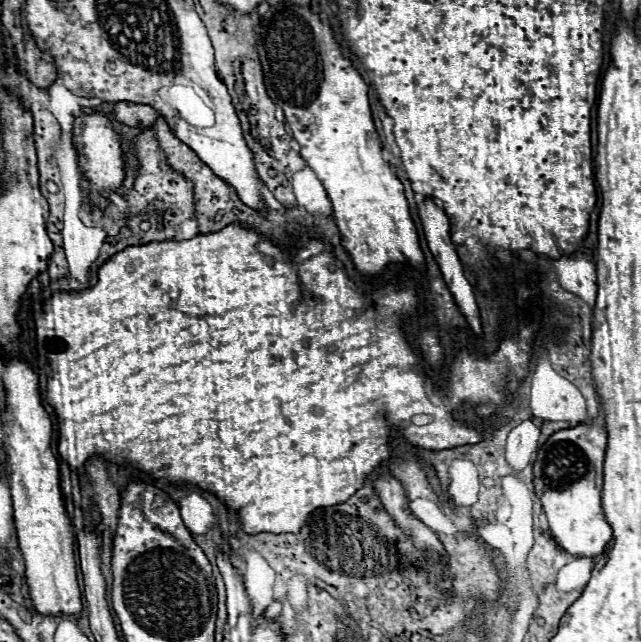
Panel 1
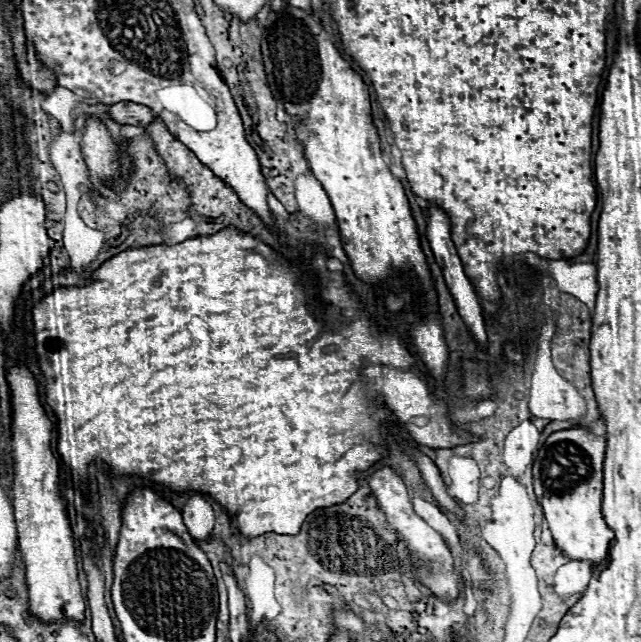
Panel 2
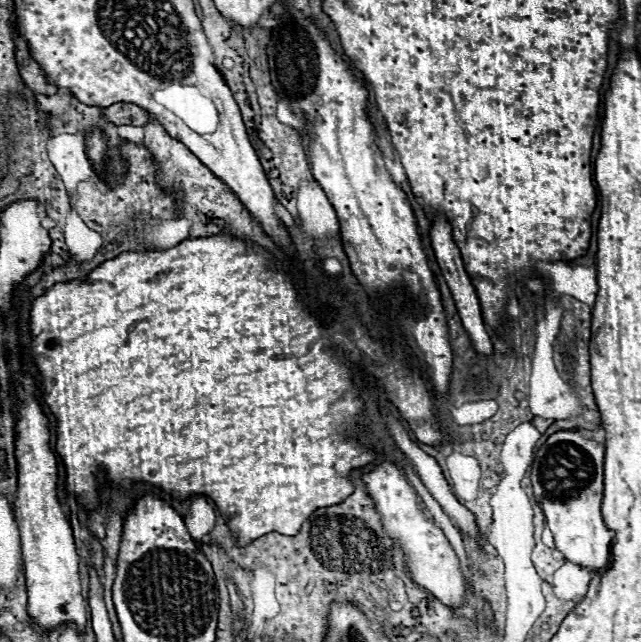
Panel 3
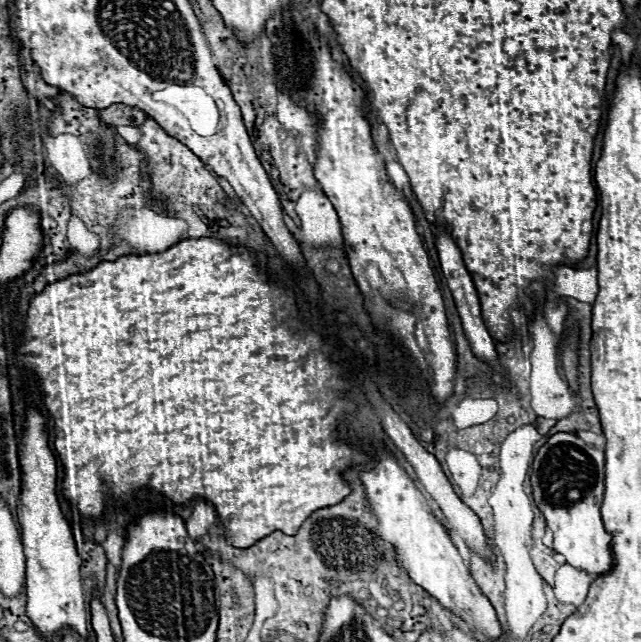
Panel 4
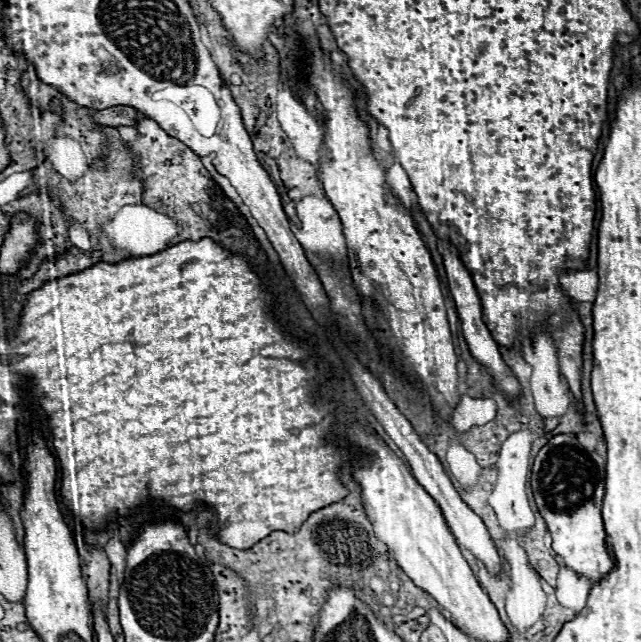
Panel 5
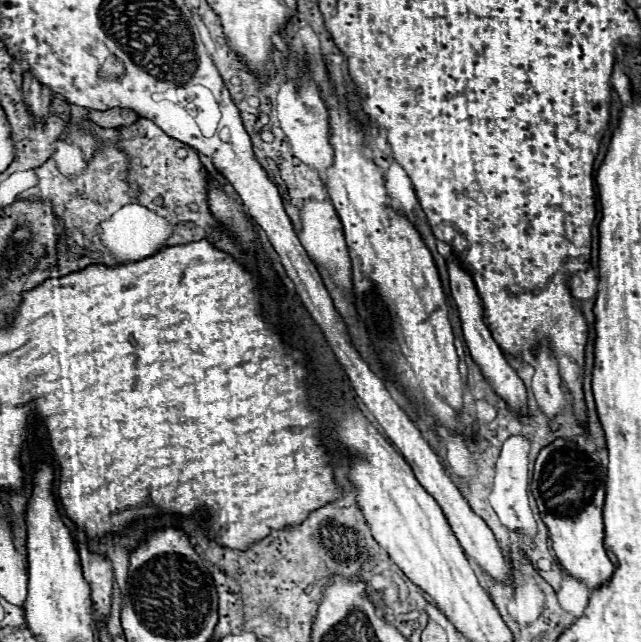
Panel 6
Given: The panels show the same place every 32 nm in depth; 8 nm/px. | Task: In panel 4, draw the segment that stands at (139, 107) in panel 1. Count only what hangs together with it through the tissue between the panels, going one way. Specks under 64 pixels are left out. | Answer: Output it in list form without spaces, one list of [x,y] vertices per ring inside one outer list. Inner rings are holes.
[[[114,104],[98,112],[98,120],[108,126],[140,126],[146,118],[142,110],[126,104]]]

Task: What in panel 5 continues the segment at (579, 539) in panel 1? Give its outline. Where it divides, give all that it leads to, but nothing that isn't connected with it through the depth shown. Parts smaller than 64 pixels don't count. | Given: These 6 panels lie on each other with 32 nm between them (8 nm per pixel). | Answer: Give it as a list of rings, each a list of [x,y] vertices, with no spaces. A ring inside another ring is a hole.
[[[554,436],[536,456],[532,468],[532,492],[542,518],[552,534],[552,550],[564,564],[586,576],[592,584],[604,580],[614,562],[606,552],[606,532],[602,524],[602,498],[604,498],[604,460],[598,452],[588,452],[574,436]]]

